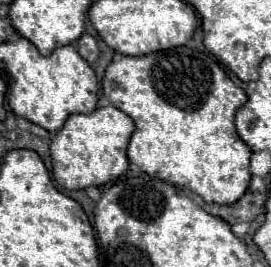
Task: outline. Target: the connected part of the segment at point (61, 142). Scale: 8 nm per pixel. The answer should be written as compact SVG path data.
M111 105L95 109L93 113L87 113L87 115L69 115L63 129L51 141L51 159L53 159L53 177L55 177L55 181L63 189L69 189L69 191L71 189L85 189L85 187L91 187L91 185L101 187L105 183L117 181L129 169L127 143L129 143L129 137L133 133L133 129L135 129L135 123L131 121L131 117L125 115L123 111L119 111L117 107L111 107Z

